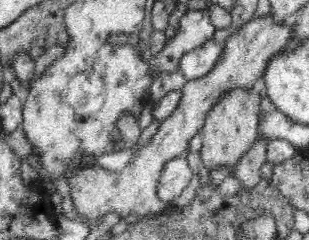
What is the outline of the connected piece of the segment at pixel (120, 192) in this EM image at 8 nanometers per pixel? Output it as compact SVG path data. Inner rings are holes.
M273 16L255 18L229 36L223 42L219 60L212 69L201 78L187 81L180 91L179 106L171 116L160 121L160 126L147 142L141 146L133 160L126 164L122 171L109 171L98 163L91 162L90 166L73 166L69 173L70 194L77 209L79 220L87 220L96 224L99 218L109 212L117 212L121 218L126 216L155 216L165 208L167 203L157 195L160 170L169 160L184 156L188 151L189 141L195 134L201 132L204 118L213 104L225 91L234 87L250 88L263 76L268 59L276 52L285 48L291 38L291 26L287 22L275 22Z

